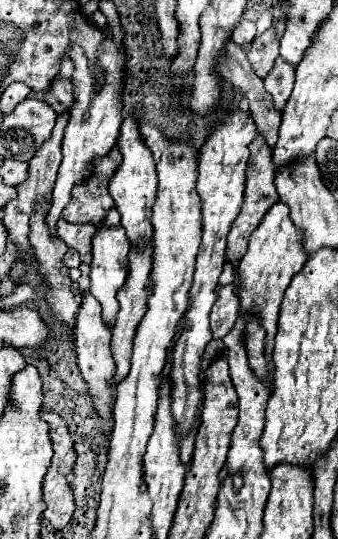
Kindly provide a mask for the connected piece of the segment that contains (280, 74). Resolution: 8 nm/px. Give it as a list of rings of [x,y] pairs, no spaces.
[[[283,57],[275,59],[273,69],[269,71],[269,75],[263,81],[265,81],[265,89],[271,93],[277,109],[283,109],[283,105],[287,103],[287,99],[293,91],[293,79],[295,79],[293,67],[287,61],[283,61]]]

